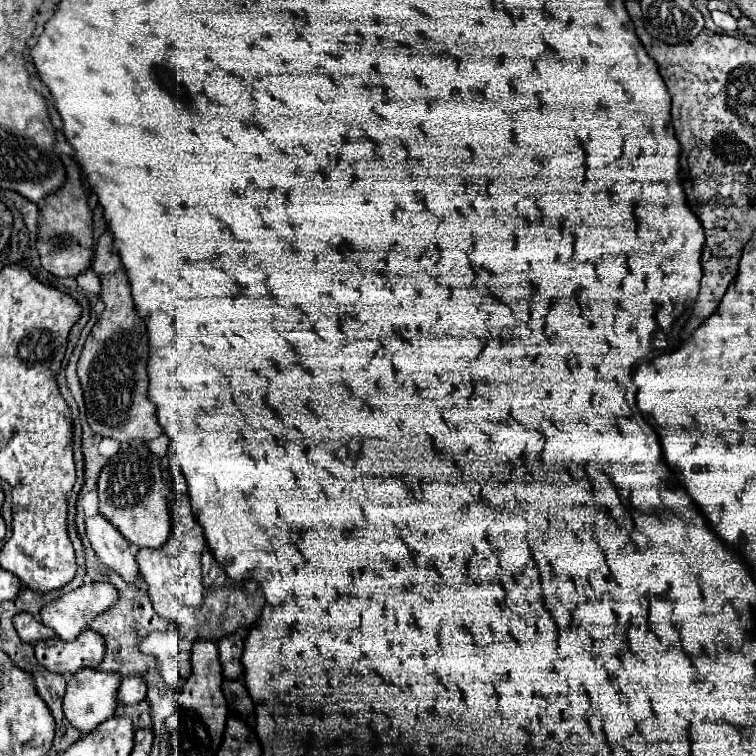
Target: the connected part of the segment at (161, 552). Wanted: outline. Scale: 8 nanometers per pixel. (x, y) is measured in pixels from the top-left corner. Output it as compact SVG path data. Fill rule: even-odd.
M168 537L164 547L160 547L158 551L142 549L140 555L136 555L140 573L148 585L148 595L150 595L152 607L160 617L164 617L168 621L174 619L174 615L180 607L200 607L204 601L202 569L200 569L200 557L198 557L202 551L198 547L202 549L204 545L196 545L194 549L190 549L190 547L184 549L184 545L180 541L172 543L172 537Z

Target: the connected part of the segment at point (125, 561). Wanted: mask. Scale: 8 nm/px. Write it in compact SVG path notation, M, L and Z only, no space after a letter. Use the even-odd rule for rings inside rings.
M102 515L88 517L86 535L88 535L90 545L96 553L96 557L100 559L100 563L106 565L108 569L116 571L126 583L132 583L134 587L138 587L140 573L138 573L136 559L132 555L130 543L124 543L124 539L116 531L116 527L112 527L112 523L102 519Z

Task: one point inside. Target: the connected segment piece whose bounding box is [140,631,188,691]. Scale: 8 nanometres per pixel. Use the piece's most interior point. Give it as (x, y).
(161, 645)

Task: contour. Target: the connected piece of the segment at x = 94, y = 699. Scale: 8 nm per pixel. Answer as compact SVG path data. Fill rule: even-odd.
M80 669L72 675L72 679L66 685L66 695L64 695L64 715L70 721L72 727L76 727L82 733L90 733L96 729L102 721L110 719L118 707L116 693L120 687L120 675L116 673L106 673L98 669Z

